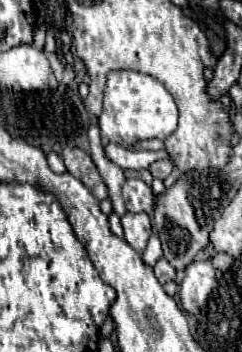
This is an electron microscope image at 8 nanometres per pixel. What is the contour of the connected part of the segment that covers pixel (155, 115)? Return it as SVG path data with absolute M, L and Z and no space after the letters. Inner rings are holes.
M131 70L113 72L107 78L99 128L103 144L121 142L123 146L129 146L135 140L147 140L147 138L165 140L177 128L177 106L173 102L173 96L155 78Z

